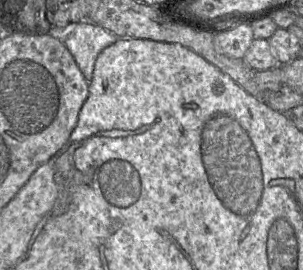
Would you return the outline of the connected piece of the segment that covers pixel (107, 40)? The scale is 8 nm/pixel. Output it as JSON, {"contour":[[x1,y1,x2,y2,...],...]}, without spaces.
{"contour":[[80,21,74,26,70,27,70,32,64,39,64,44,74,57,78,67,83,73,85,79,89,83,93,77,93,71,96,59,100,52,121,39,136,39,136,38,122,38,113,32,109,32,99,25,89,21]]}

